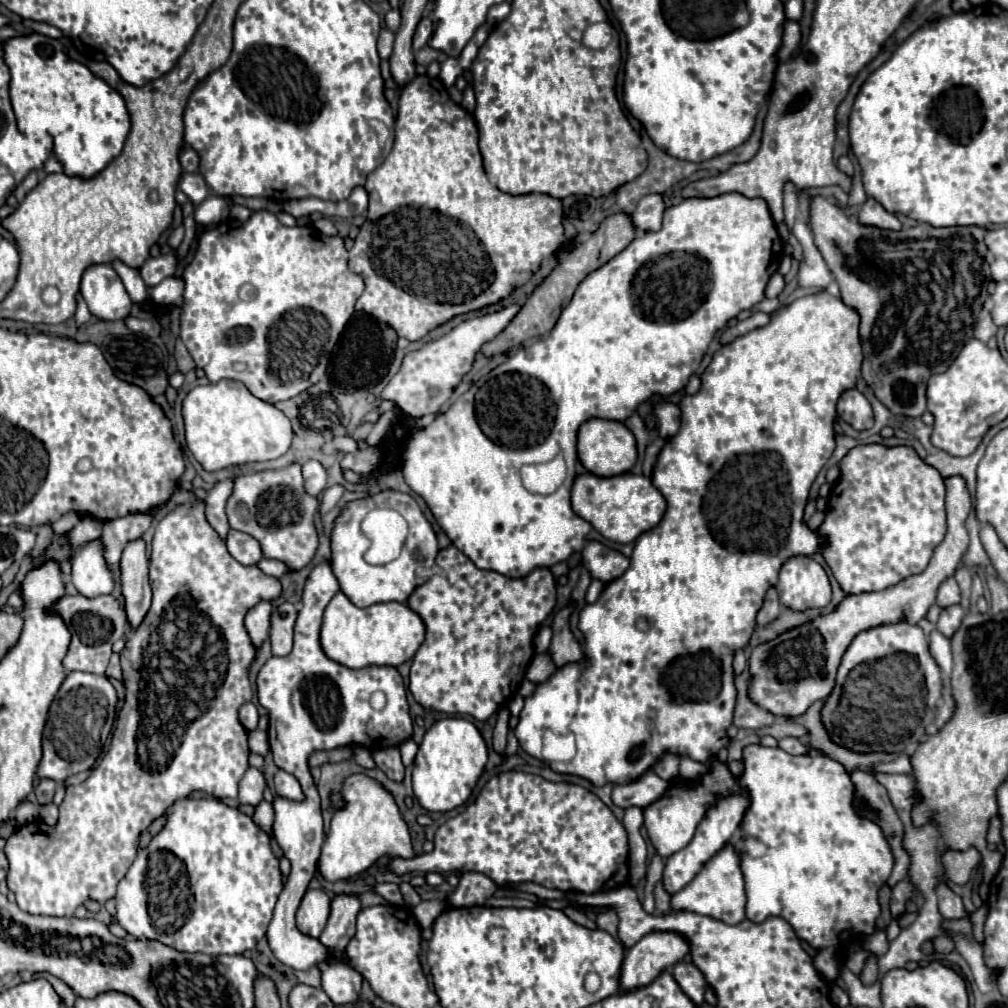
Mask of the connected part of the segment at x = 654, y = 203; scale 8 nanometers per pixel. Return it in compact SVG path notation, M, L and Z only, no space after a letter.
M660 193L644 195L632 213L632 221L642 231L658 231L662 225L664 209L666 209L666 205L664 205L664 197Z

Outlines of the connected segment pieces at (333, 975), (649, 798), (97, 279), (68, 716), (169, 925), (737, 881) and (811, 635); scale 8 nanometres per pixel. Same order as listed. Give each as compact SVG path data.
M346 957L322 967L322 989L336 1005L352 1005L362 989L362 975L348 963Z
M652 769L646 771L640 779L628 783L628 785L616 785L612 791L614 805L626 809L626 807L648 807L650 803L658 801L668 789L668 781L660 779Z
M108 263L90 265L84 271L80 293L90 313L102 321L118 321L130 313L132 299Z
M78 671L68 673L56 699L50 705L48 721L42 735L42 759L36 775L40 779L46 777L54 781L64 781L74 773L90 769L98 759L114 725L116 701L116 689L104 675Z
M176 799L166 809L166 823L148 847L138 851L116 891L116 919L134 937L160 941L176 951L206 955L242 955L266 935L276 899L284 887L270 839L252 817L218 799Z
M730 839L704 867L696 873L696 877L678 893L672 895L672 907L678 911L692 911L698 915L708 915L728 925L736 925L742 921L746 909L746 891L744 879L740 871L740 853L734 849L734 839Z
M962 477L946 479L948 533L944 541L936 547L928 567L922 573L912 575L884 591L850 595L840 603L840 607L834 613L818 617L812 623L786 631L774 641L768 641L756 647L750 657L750 673L752 673L750 697L754 697L758 705L762 705L774 715L796 717L798 713L804 713L810 707L810 703L814 703L816 699L826 699L830 695L840 659L848 649L850 641L860 631L866 631L878 625L898 623L898 621L918 623L926 615L930 605L936 603L938 585L946 577L954 575L958 563L962 561L962 555L968 547L968 531L964 527L964 521L970 509L972 509L972 501Z

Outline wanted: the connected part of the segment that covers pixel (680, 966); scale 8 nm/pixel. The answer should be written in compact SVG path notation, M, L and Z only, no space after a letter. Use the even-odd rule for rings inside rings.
M680 961L680 963L674 965L672 975L678 981L678 985L682 987L682 991L694 1001L694 1005L700 1007L704 1003L704 991L708 987L702 971L694 963Z

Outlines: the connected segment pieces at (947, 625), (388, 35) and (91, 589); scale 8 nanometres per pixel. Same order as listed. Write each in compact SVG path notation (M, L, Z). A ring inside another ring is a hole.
M952 605L952 607L948 607L948 609L942 609L942 613L940 613L940 619L938 619L938 631L944 635L944 637L948 637L948 639L952 639L952 635L958 631L958 627L960 627L960 623L962 623L962 617L964 617L964 611L962 611L962 607L960 605Z
M382 29L378 37L378 53L382 59L388 59L392 55L392 45L394 45L394 33L390 29Z
M92 539L74 549L72 555L72 583L84 597L98 597L112 593L114 577L104 559L102 539Z

